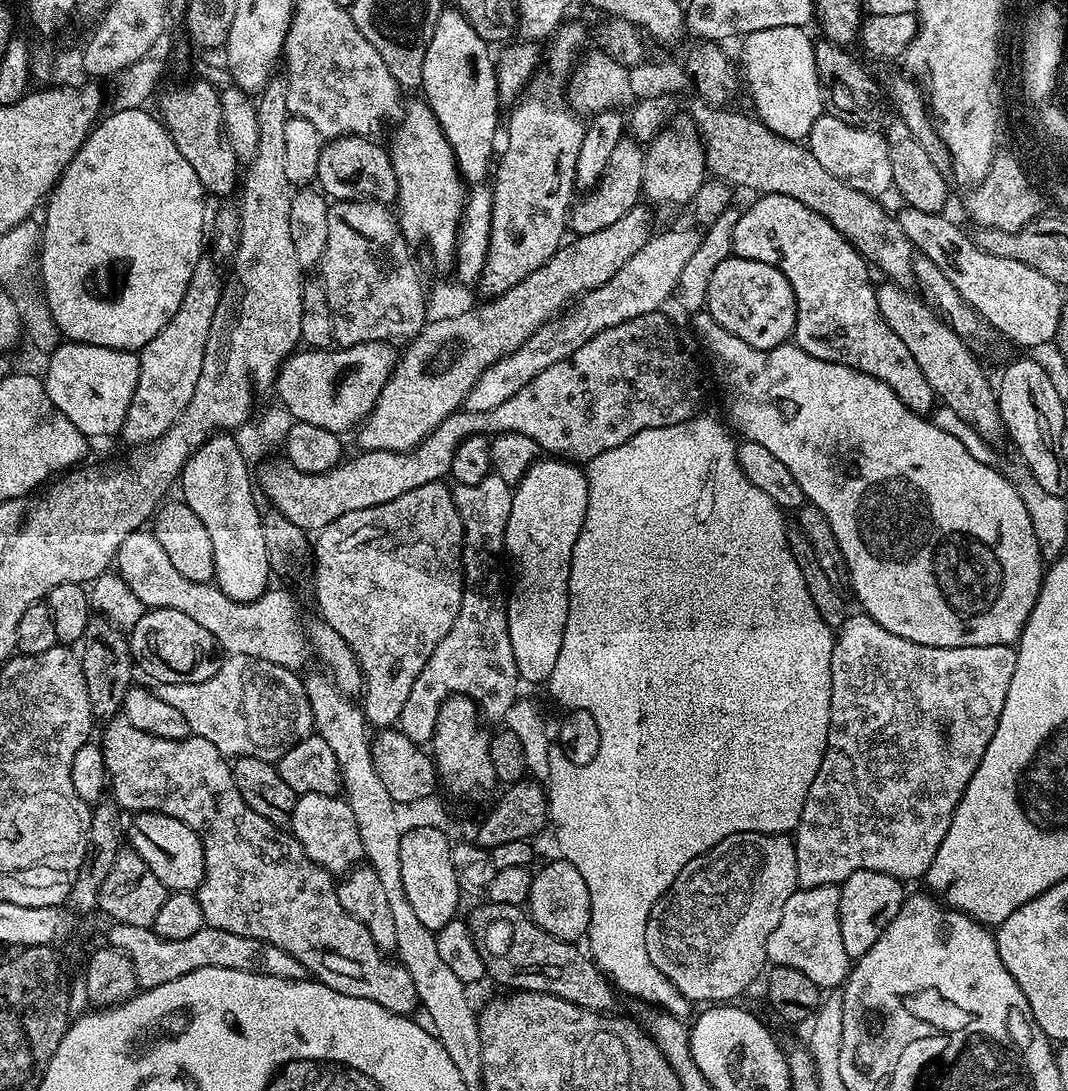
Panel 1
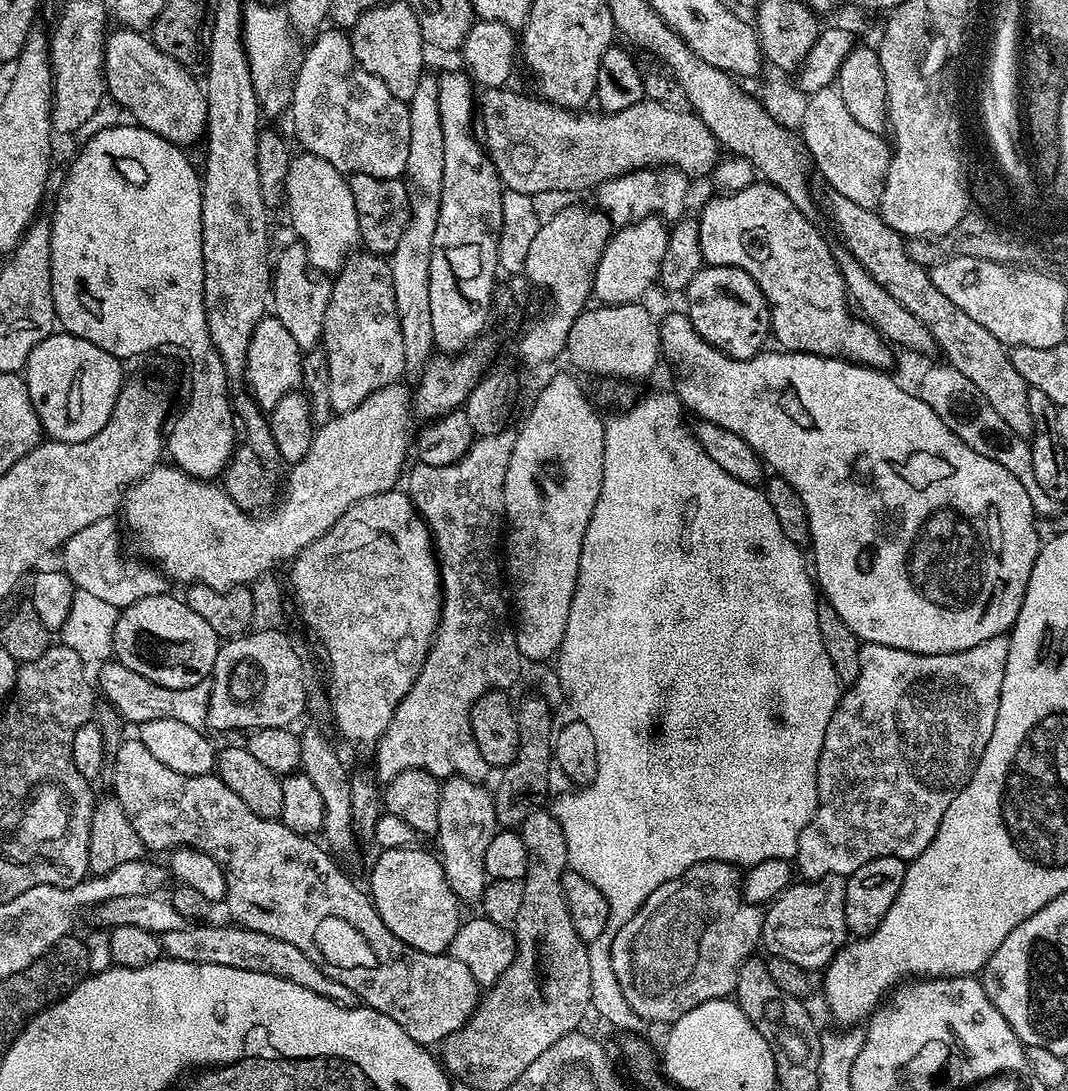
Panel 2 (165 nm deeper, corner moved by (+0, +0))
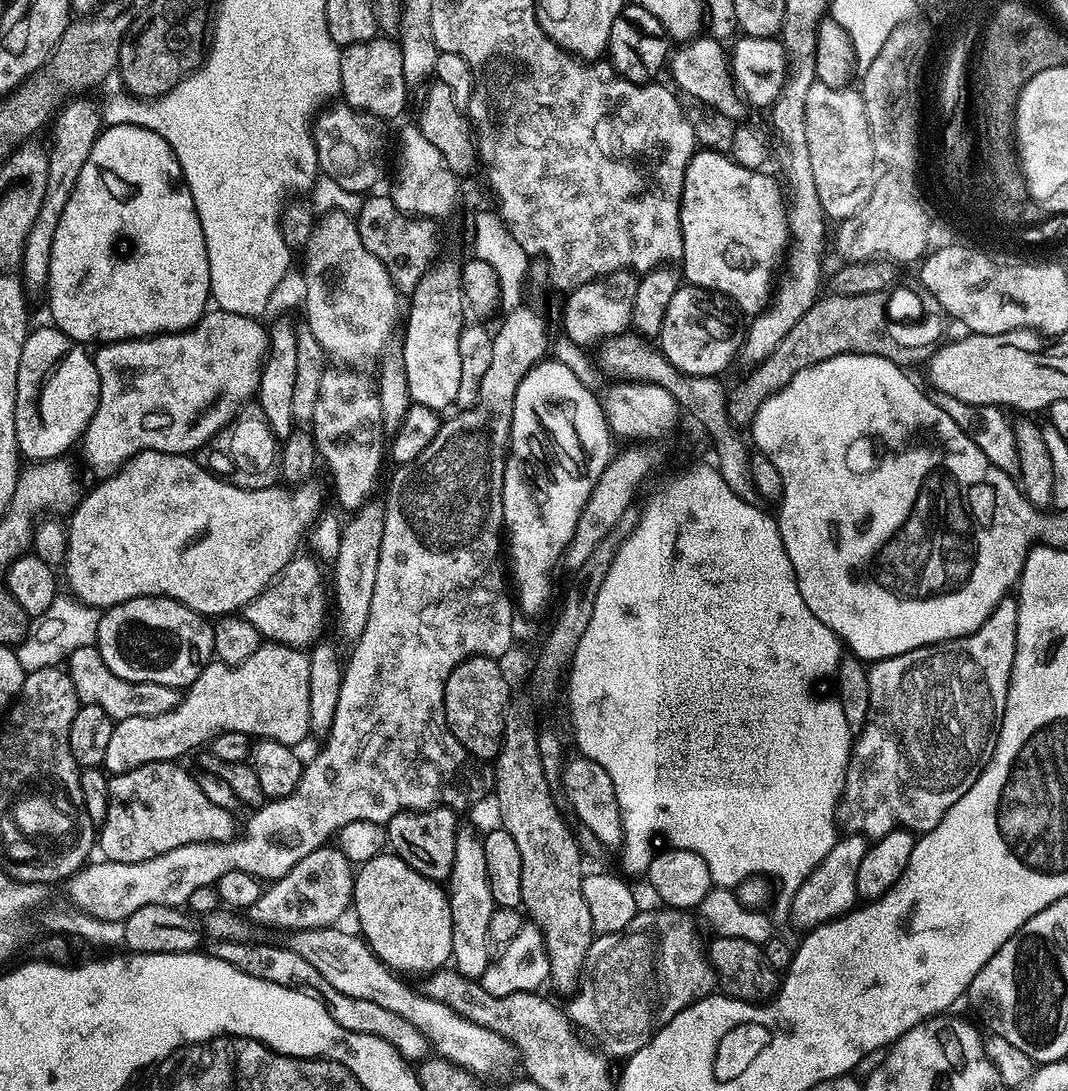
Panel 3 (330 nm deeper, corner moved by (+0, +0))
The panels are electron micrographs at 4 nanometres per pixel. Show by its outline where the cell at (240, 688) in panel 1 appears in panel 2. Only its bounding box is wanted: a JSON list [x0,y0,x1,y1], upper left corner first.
[99,662,209,729]

